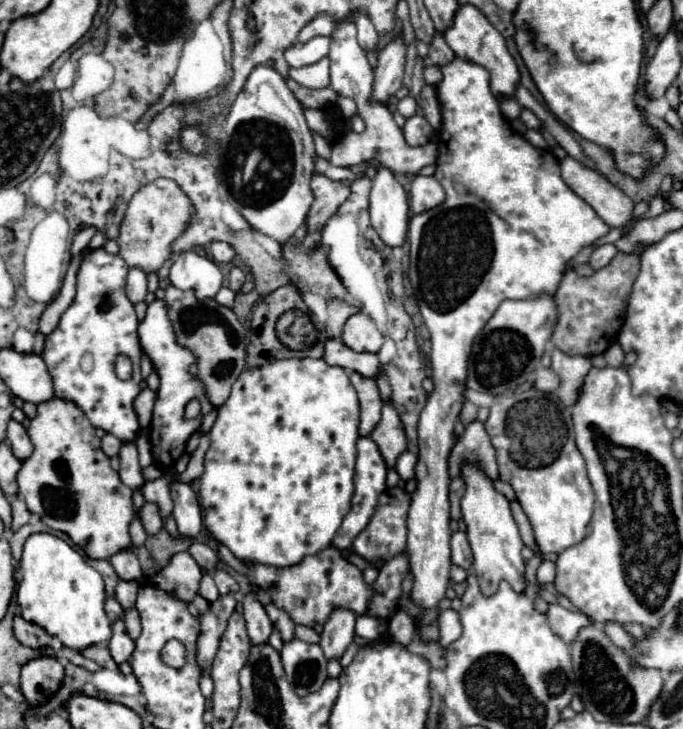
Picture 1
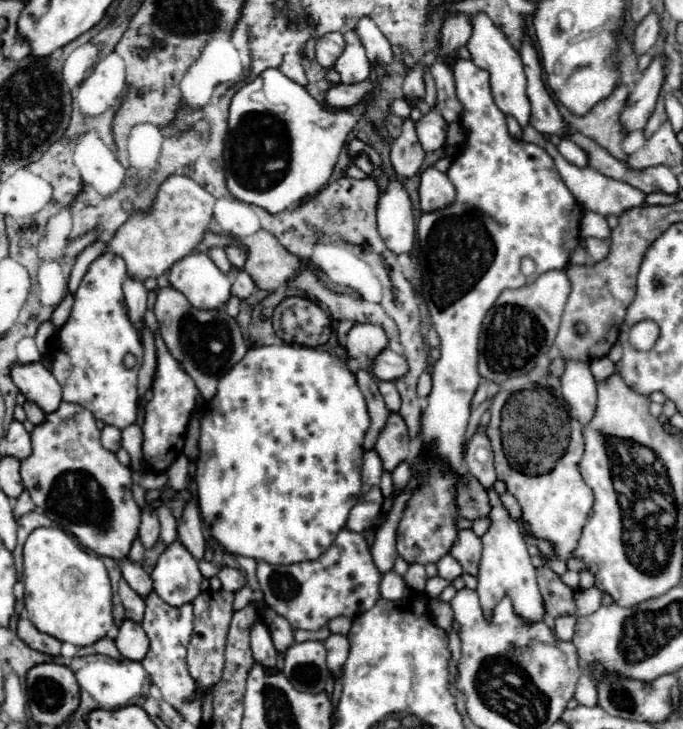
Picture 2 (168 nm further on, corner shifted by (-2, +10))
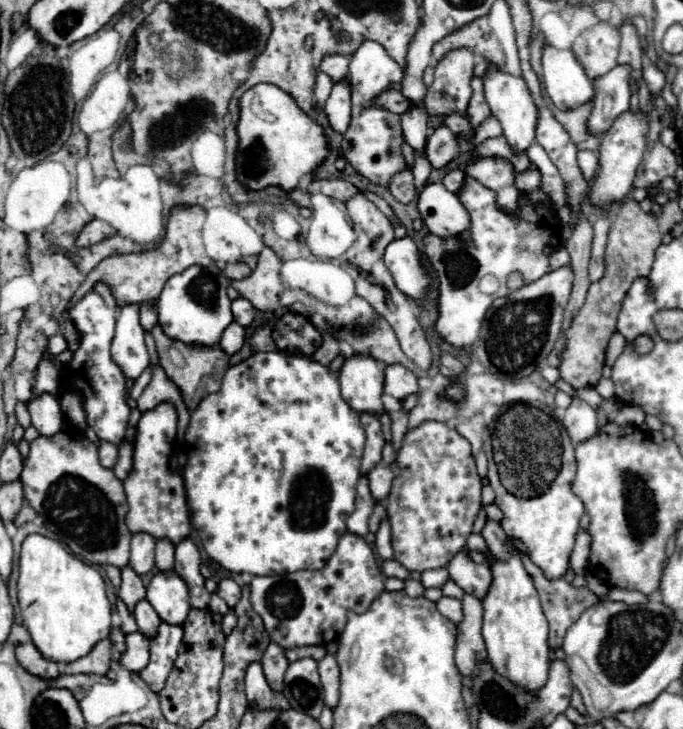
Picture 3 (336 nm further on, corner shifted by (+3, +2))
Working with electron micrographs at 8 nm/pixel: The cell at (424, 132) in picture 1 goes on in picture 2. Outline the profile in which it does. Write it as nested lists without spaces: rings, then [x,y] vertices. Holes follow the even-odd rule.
[[[431,110],[429,114],[425,114],[415,124],[415,128],[417,128],[417,136],[419,136],[419,142],[425,148],[425,152],[437,152],[439,148],[445,146],[447,122],[437,110]]]

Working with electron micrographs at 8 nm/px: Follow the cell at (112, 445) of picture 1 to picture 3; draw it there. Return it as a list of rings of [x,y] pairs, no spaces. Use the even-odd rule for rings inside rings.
[[[100,440],[98,454],[100,454],[100,464],[102,464],[104,468],[112,468],[112,466],[116,464],[116,458],[118,458],[118,446],[112,444],[112,442]]]

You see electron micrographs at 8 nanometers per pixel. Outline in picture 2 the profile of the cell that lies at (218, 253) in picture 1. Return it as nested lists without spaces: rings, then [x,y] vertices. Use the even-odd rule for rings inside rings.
[[[229,246],[229,248],[225,248],[225,252],[227,252],[229,262],[231,262],[235,268],[243,268],[243,264],[245,264],[245,260],[247,260],[247,254],[245,254],[241,248]]]

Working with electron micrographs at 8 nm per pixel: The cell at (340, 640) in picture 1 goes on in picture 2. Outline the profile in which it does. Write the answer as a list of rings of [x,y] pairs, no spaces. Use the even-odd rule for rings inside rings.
[[[331,634],[323,644],[327,648],[327,668],[333,678],[339,678],[343,674],[343,664],[349,656],[349,640],[343,634]]]

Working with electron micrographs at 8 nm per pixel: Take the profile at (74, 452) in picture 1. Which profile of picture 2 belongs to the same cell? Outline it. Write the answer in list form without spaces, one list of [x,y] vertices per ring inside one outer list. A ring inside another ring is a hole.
[[[61,402],[59,410],[35,426],[33,452],[21,462],[21,478],[35,506],[43,508],[59,528],[73,534],[81,546],[97,556],[123,560],[137,538],[141,508],[131,494],[131,470],[101,446],[99,434],[89,410]]]

